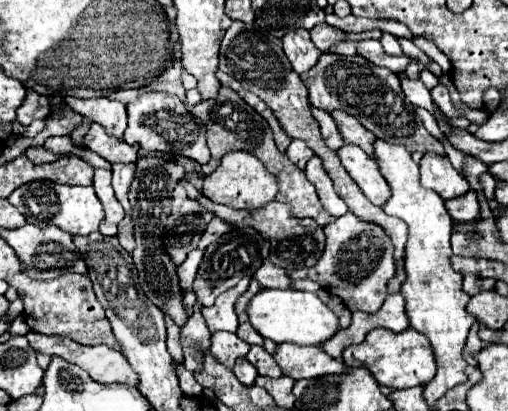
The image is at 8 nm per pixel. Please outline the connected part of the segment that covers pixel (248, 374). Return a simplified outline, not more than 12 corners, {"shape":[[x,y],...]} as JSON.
{"shape":[[238,358],[232,368],[244,386],[252,386],[256,376],[254,368],[246,358]]}

